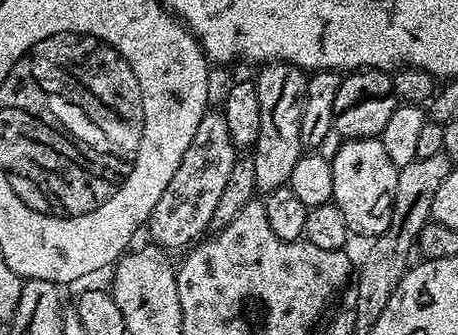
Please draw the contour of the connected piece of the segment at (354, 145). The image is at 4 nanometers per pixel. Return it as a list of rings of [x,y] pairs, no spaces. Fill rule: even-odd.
[[[343,140],[335,156],[330,157],[333,170],[333,194],[331,199],[341,210],[345,226],[352,237],[374,238],[389,230],[393,218],[393,198],[397,194],[399,169],[389,162],[385,146],[378,140]]]

